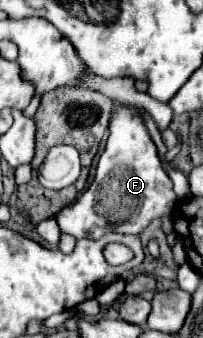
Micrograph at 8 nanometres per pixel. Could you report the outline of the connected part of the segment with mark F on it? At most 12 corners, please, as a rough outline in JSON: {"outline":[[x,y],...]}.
{"outline":[[115,105],[61,233],[139,235],[179,203],[141,113]]}

